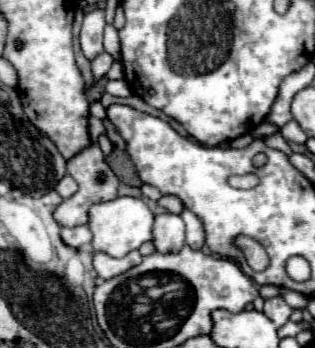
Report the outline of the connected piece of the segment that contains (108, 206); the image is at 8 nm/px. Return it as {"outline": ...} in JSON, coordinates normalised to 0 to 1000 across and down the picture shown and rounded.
{"outline":[[[371,566],[359,578],[327,578],[289,589],[283,601],[283,658],[295,664],[295,721],[333,721],[352,739],[390,739],[454,698],[486,693],[486,635],[492,618],[454,572],[435,566]]]}

